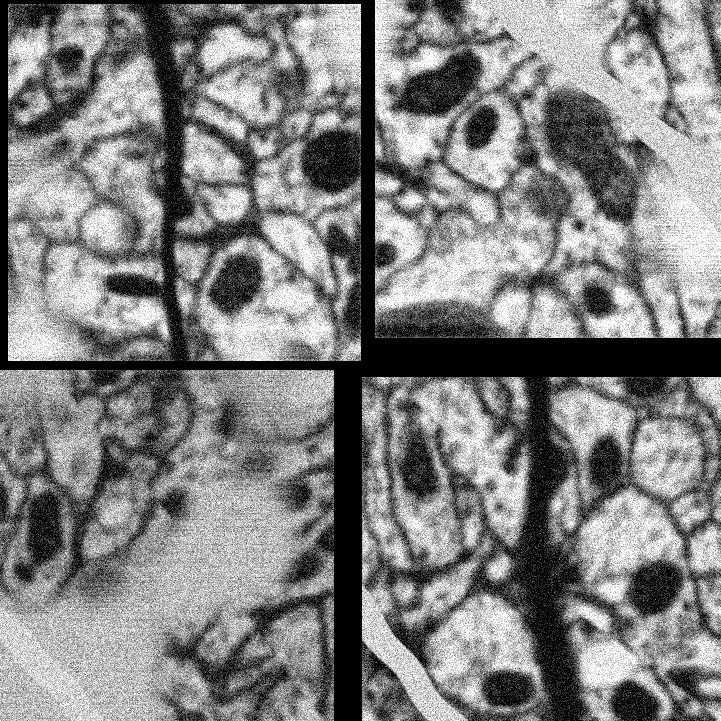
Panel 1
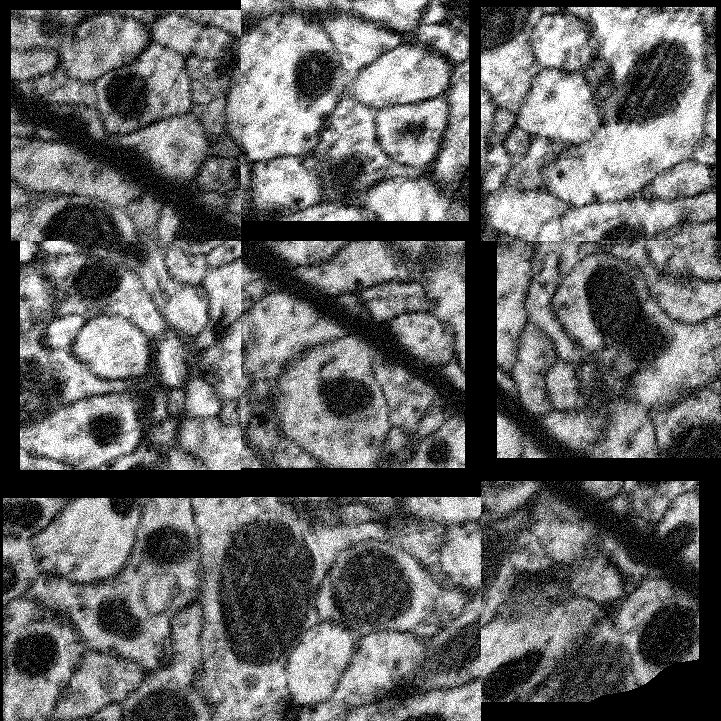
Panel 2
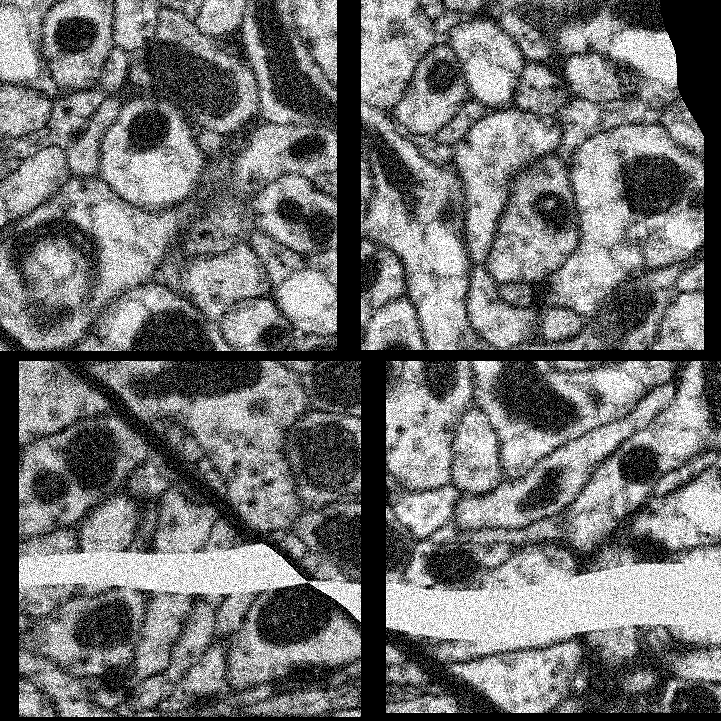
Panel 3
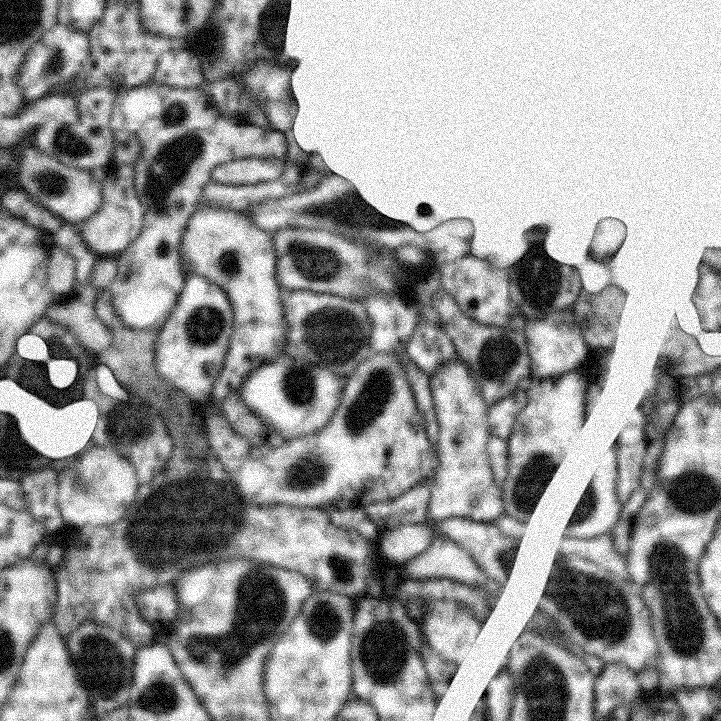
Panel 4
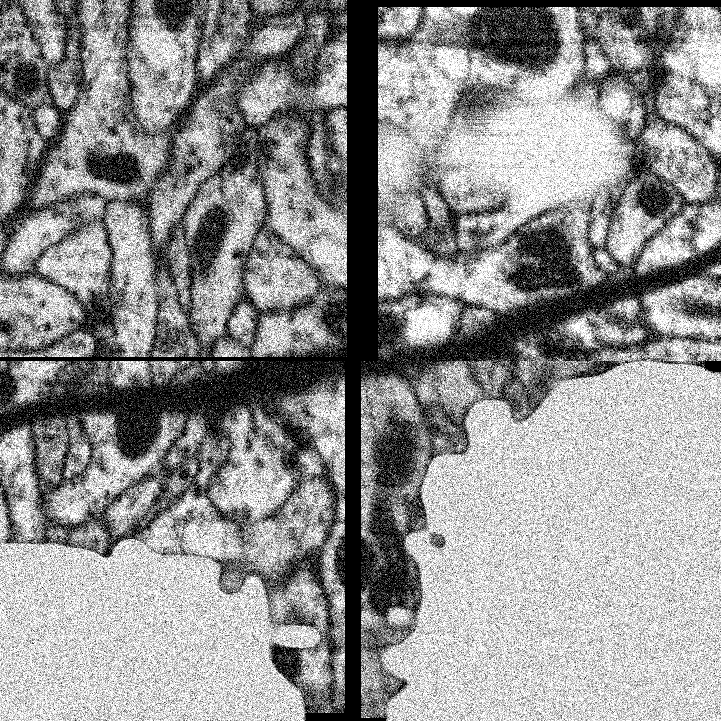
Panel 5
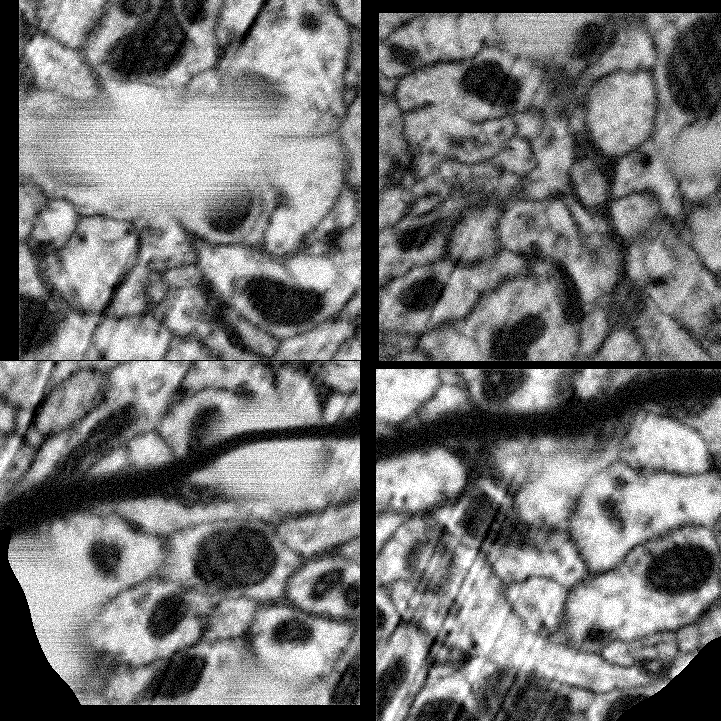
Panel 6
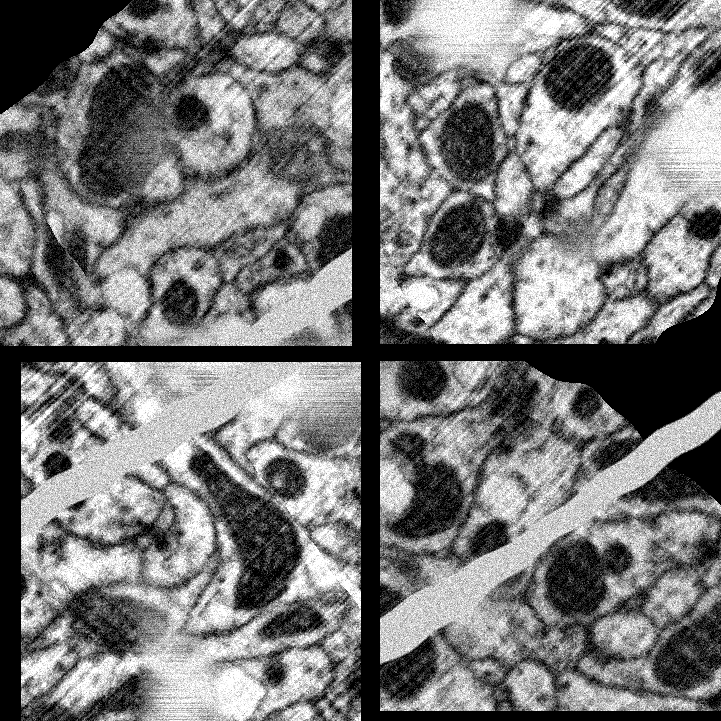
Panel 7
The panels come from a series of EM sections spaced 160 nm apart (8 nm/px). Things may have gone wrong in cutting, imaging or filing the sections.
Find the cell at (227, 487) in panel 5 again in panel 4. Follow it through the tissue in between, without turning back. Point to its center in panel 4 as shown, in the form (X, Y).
(403, 543)

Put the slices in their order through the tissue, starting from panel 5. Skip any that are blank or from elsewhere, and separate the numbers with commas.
5, 3, 7, 4, 2, 6, 1

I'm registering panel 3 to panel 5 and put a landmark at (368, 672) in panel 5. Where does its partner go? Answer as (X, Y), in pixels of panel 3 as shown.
(36, 397)

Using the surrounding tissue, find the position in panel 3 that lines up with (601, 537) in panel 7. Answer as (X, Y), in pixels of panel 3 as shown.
(38, 461)

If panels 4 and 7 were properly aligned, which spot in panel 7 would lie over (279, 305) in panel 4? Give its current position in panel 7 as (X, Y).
(270, 413)

